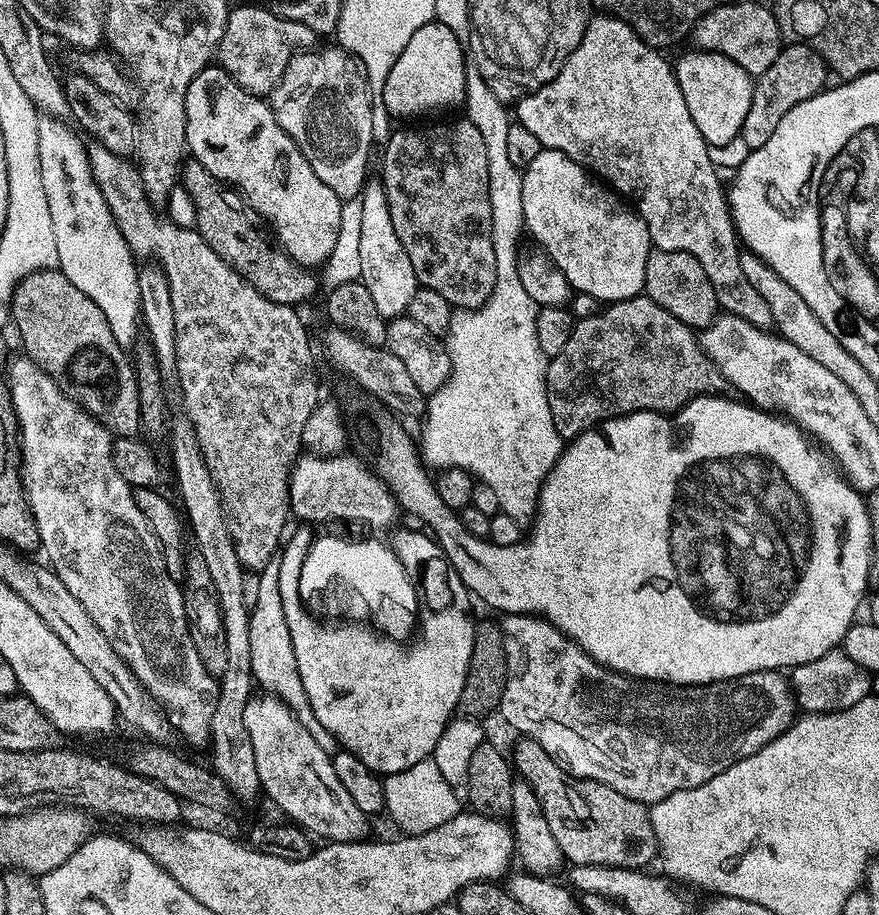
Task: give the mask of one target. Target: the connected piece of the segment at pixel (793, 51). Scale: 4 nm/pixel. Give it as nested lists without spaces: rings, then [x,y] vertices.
[[[792,42],[781,47],[778,58],[774,58],[774,66],[755,77],[750,110],[739,134],[742,144],[744,140],[745,149],[751,150],[765,144],[774,134],[778,122],[782,122],[782,118],[794,110],[798,102],[806,102],[806,98],[814,98],[823,92],[828,71],[828,63],[807,42]]]

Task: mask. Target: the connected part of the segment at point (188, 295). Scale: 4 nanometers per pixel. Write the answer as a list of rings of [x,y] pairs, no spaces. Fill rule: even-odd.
[[[95,142],[87,145],[88,161],[94,182],[98,190],[102,190],[102,198],[106,198],[106,206],[110,206],[110,214],[114,214],[114,222],[118,222],[118,230],[122,230],[122,238],[126,238],[126,246],[130,246],[133,257],[151,258],[159,264],[160,269],[166,274],[170,282],[170,303],[174,306],[174,350],[176,351],[176,384],[180,388],[180,400],[184,403],[183,415],[187,416],[192,424],[194,434],[198,438],[198,446],[202,450],[202,458],[214,478],[214,486],[222,498],[222,510],[230,530],[230,538],[234,538],[234,554],[238,554],[238,562],[250,572],[260,572],[270,562],[270,558],[281,551],[282,541],[285,539],[284,523],[290,520],[290,509],[288,507],[288,474],[292,471],[292,465],[296,463],[302,452],[302,430],[306,430],[306,421],[310,414],[320,403],[320,380],[316,377],[316,360],[312,357],[314,344],[308,341],[308,332],[300,321],[300,316],[295,307],[290,304],[279,304],[270,302],[258,291],[253,284],[248,284],[237,272],[206,242],[201,238],[195,228],[183,228],[178,226],[167,215],[159,216],[157,205],[151,204],[148,200],[146,190],[142,186],[139,167],[129,157],[110,154],[106,146]]]

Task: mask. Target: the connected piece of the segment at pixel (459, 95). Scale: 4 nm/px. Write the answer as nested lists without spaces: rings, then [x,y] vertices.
[[[433,22],[416,31],[398,62],[394,62],[390,78],[386,78],[386,110],[390,116],[424,116],[427,112],[440,112],[455,104],[456,107],[463,105],[469,69],[469,65],[464,64],[464,47],[450,26]]]

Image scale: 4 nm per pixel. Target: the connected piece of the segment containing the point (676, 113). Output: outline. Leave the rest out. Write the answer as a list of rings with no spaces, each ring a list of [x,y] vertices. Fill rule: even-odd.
[[[593,15],[586,34],[582,34],[582,42],[578,42],[560,73],[546,86],[515,101],[515,119],[538,138],[541,148],[566,154],[630,202],[646,222],[653,248],[678,250],[698,258],[702,270],[706,270],[706,278],[710,278],[714,286],[716,303],[724,312],[746,318],[746,322],[759,328],[771,329],[772,314],[770,306],[766,306],[766,298],[762,298],[762,294],[750,286],[746,274],[742,274],[742,244],[728,210],[725,185],[720,185],[720,176],[712,161],[713,153],[686,110],[686,98],[682,98],[675,67],[664,56],[667,55],[661,49],[651,48],[618,17]]]

